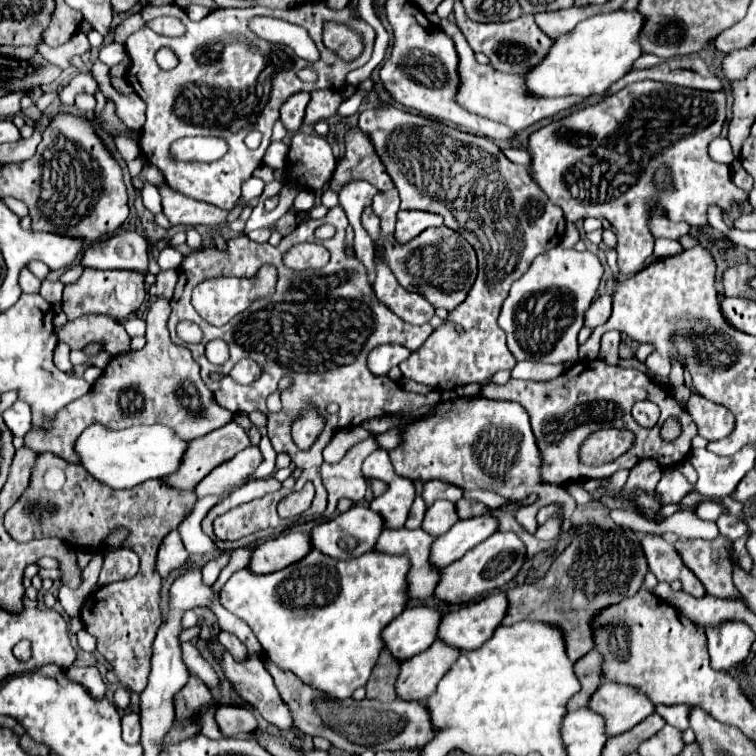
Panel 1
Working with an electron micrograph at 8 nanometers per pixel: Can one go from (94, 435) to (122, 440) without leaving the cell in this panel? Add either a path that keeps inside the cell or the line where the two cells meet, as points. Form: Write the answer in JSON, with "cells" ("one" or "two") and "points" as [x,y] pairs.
{"cells":"one","points":[[108,440]]}

